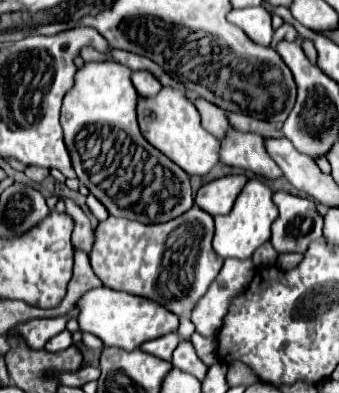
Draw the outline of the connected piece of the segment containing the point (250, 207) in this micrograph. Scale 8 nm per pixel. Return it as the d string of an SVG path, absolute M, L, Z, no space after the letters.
M252 178L240 190L234 208L226 216L216 216L216 234L214 234L214 250L224 258L250 258L258 246L270 240L270 226L278 218L278 208L272 202L272 190L260 180Z

